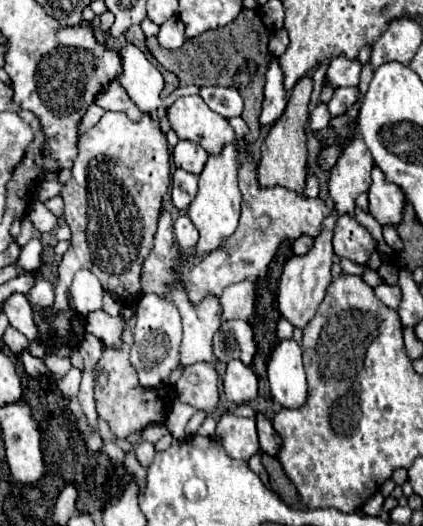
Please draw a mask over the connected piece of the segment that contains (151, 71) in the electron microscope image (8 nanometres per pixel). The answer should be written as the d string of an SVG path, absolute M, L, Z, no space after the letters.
M127 42L127 46L121 50L121 62L121 86L141 112L155 112L157 108L168 108L175 102L169 96L159 98L163 90L163 76L135 44Z

